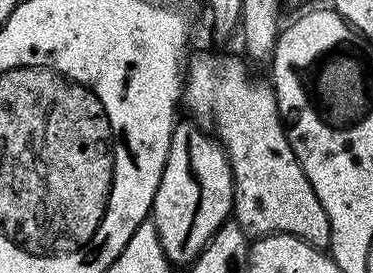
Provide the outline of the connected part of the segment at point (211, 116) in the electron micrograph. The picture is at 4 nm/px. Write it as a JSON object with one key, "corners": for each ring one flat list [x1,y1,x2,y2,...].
{"corners":[[199,54,193,58,185,70,181,102,194,123,217,138,231,159,231,175,235,177,234,221,252,239,266,234,292,234,310,246,330,247,329,216,325,216,325,208,289,144,274,85,264,80,258,86,242,57]]}

